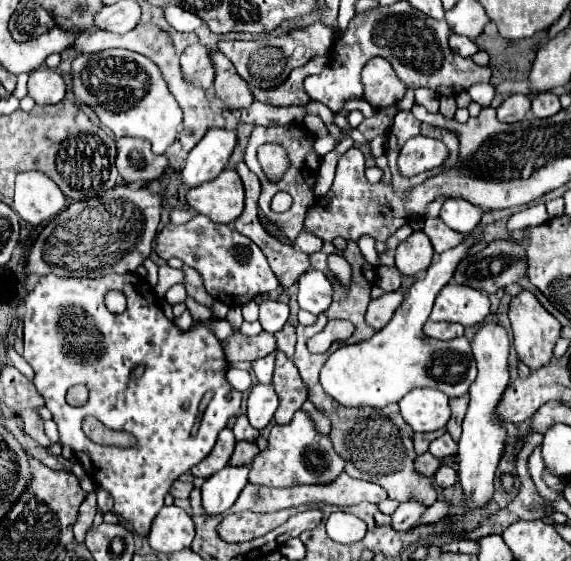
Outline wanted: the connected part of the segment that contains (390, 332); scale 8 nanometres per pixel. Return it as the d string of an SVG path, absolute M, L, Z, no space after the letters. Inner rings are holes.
M469 233L461 245L437 255L425 275L413 283L401 307L381 331L377 331L367 343L341 345L327 359L325 367L321 369L321 385L335 401L345 407L385 407L401 401L415 387L433 387L449 397L461 397L469 391L477 377L477 365L469 341L465 337L451 341L431 339L423 335L423 325L429 319L437 293L451 281L457 265L467 257L469 249L479 239L479 233Z

